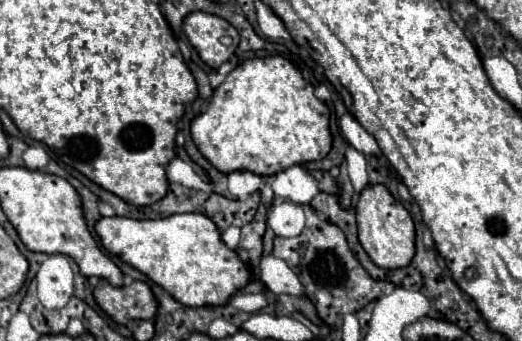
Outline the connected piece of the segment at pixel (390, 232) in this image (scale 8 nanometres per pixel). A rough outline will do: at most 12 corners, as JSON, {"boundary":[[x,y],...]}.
{"boundary":[[385,185],[355,207],[359,241],[381,269],[407,267],[415,225]]}

